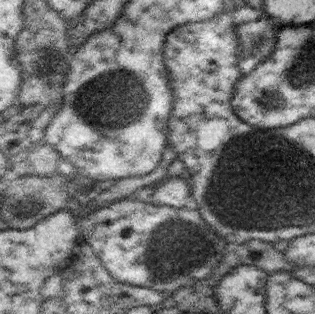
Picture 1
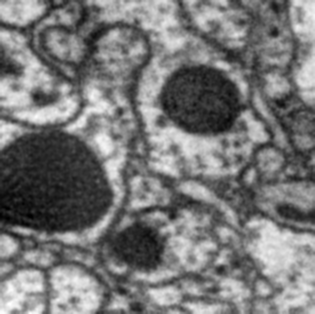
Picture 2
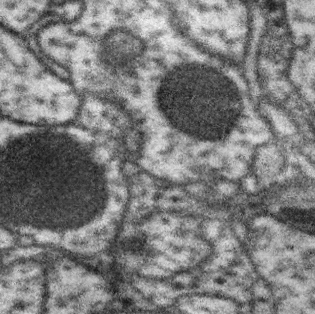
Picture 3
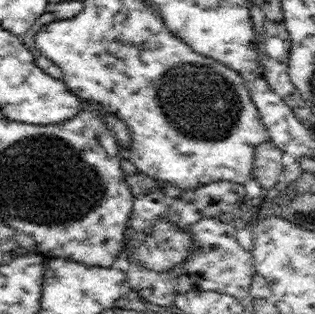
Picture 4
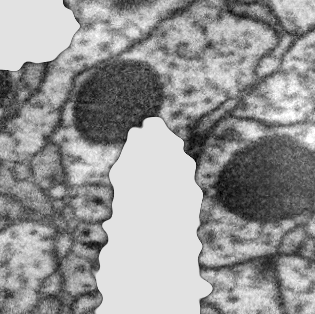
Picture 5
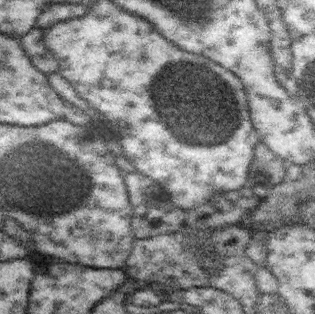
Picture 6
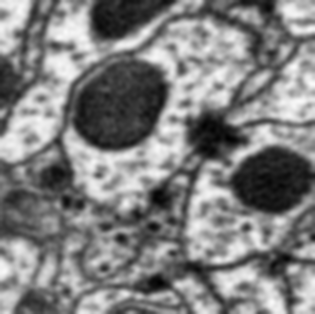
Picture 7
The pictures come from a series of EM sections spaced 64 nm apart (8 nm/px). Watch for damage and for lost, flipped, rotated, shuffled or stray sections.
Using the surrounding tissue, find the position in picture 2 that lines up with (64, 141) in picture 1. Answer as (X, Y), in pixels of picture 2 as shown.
(250, 141)

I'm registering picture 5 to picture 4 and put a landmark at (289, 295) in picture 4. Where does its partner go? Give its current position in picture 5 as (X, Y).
(25, 295)

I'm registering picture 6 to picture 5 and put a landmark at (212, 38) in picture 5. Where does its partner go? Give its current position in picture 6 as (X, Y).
(102, 38)

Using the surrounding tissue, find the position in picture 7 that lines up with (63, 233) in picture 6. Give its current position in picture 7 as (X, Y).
(251, 233)

